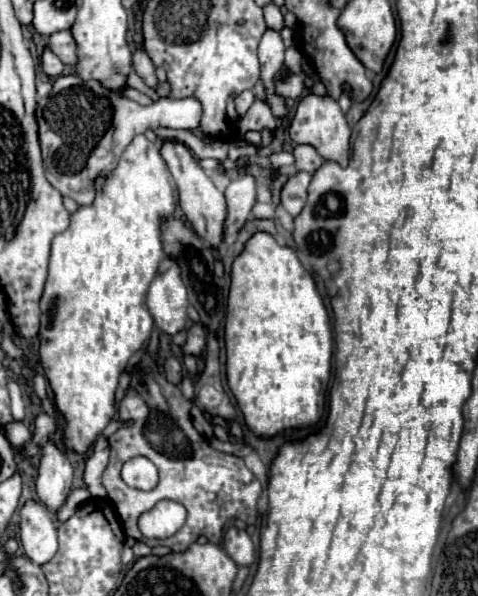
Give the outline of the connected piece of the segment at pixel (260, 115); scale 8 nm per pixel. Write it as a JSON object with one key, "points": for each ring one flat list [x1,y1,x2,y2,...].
{"points":[[255,99,251,109,241,117,241,121,237,121,237,127,235,127,237,139,243,139,245,133,249,131,263,131,263,129,275,129,275,117,263,101]]}

